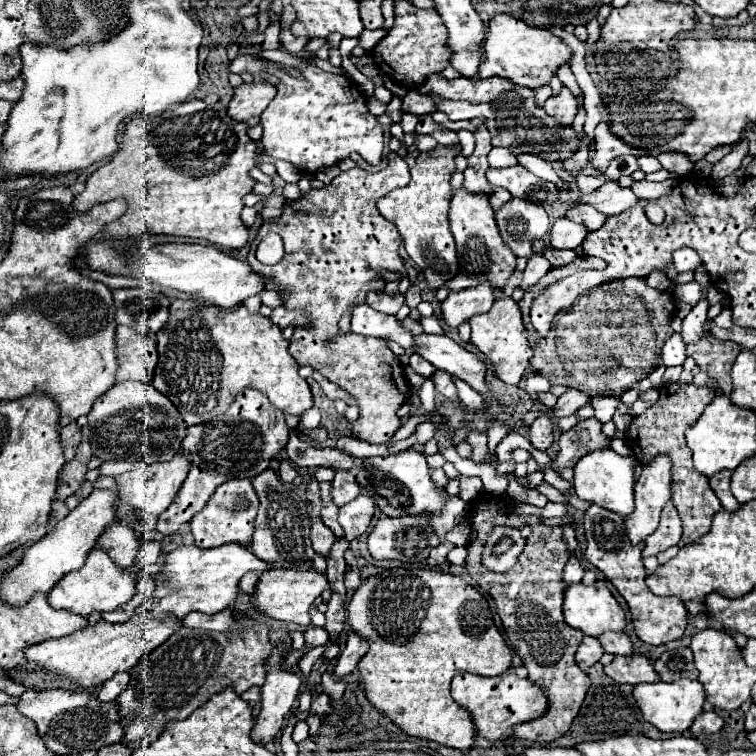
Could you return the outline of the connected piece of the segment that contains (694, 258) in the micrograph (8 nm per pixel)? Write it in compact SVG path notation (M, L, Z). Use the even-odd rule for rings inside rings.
M680 248L680 250L676 250L672 254L672 258L674 258L674 264L676 264L678 273L682 273L684 270L695 271L702 265L698 252L692 250L692 248Z

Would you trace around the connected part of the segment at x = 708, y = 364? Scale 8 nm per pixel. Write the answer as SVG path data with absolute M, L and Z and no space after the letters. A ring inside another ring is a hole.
M702 336L700 342L688 346L686 354L692 356L696 364L720 384L724 394L730 394L732 392L730 370L732 370L738 350L740 346L732 340L718 340L714 336Z

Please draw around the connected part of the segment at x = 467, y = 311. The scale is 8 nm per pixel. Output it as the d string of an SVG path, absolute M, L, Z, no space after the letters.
M472 286L466 290L450 290L448 298L442 302L442 314L448 326L456 328L460 322L490 310L494 294L490 286Z

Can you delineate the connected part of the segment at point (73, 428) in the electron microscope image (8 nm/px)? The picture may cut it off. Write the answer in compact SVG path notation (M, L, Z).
M76 422L62 426L60 428L60 440L62 440L62 446L64 446L64 456L70 462L76 454L78 444L80 444L80 426Z

